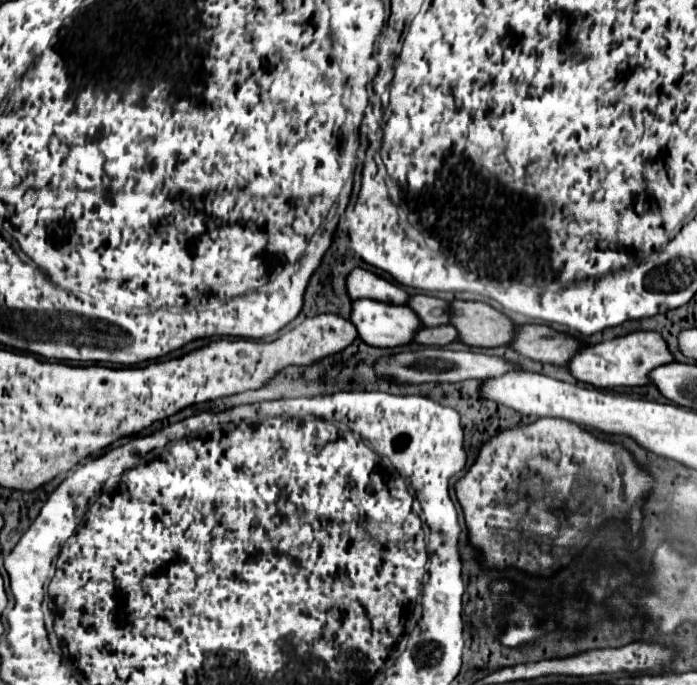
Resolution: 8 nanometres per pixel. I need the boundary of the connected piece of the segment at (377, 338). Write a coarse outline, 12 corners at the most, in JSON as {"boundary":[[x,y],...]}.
{"boundary":[[352,303],[364,343],[380,349],[412,343],[424,325],[406,305]]}

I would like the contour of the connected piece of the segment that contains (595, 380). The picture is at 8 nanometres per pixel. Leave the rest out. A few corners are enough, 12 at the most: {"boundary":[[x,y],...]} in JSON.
{"boundary":[[634,331],[582,349],[578,381],[600,389],[650,385],[674,363],[664,337]]}

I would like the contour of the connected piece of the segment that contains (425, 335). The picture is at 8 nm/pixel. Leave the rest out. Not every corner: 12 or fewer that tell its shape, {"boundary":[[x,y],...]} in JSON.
{"boundary":[[452,325],[424,327],[416,343],[428,347],[446,347],[458,341]]}

